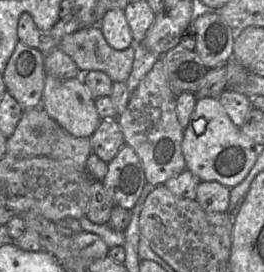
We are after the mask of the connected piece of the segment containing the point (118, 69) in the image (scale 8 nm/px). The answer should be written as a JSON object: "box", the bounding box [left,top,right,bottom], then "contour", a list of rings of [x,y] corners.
{"box":[58,25,135,82],"contour":[[[98,25],[80,27],[66,35],[58,49],[68,55],[82,73],[102,71],[113,82],[126,82],[130,76],[135,43],[125,50],[115,50],[106,41]]]}

